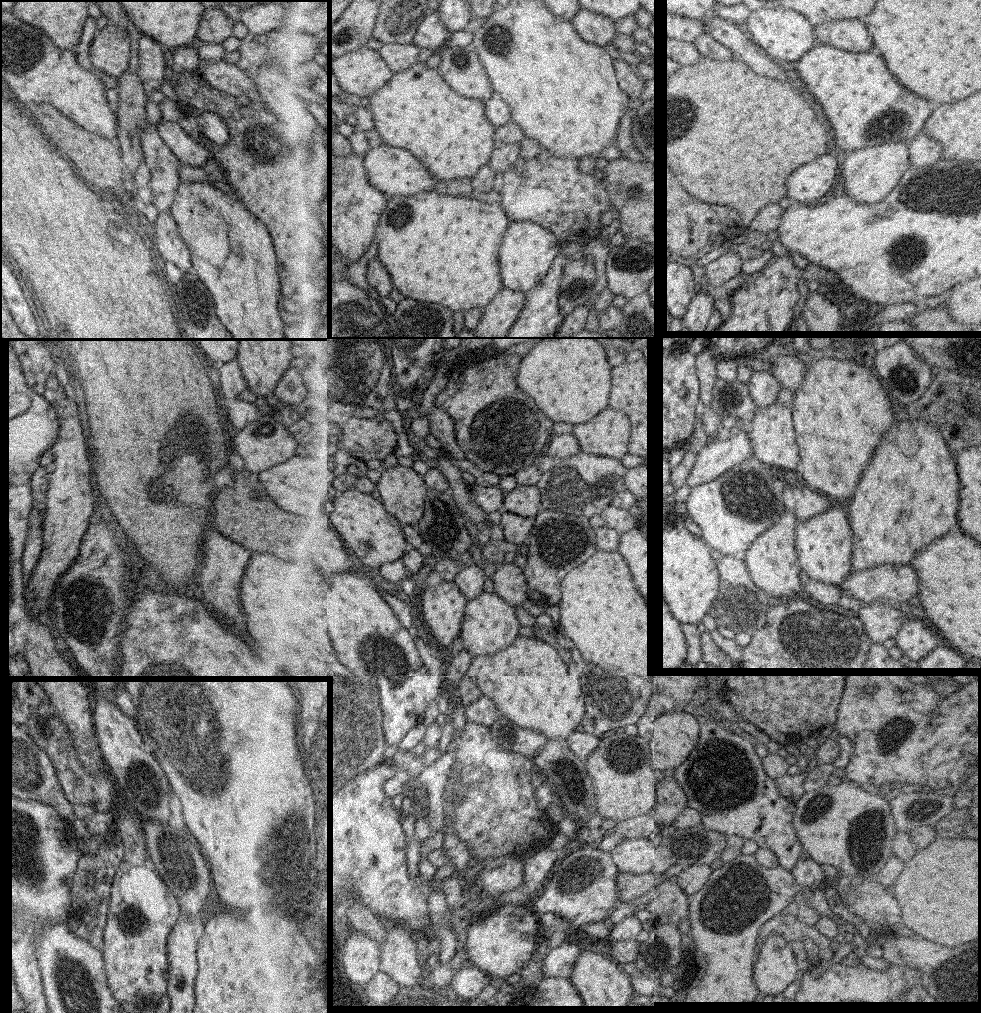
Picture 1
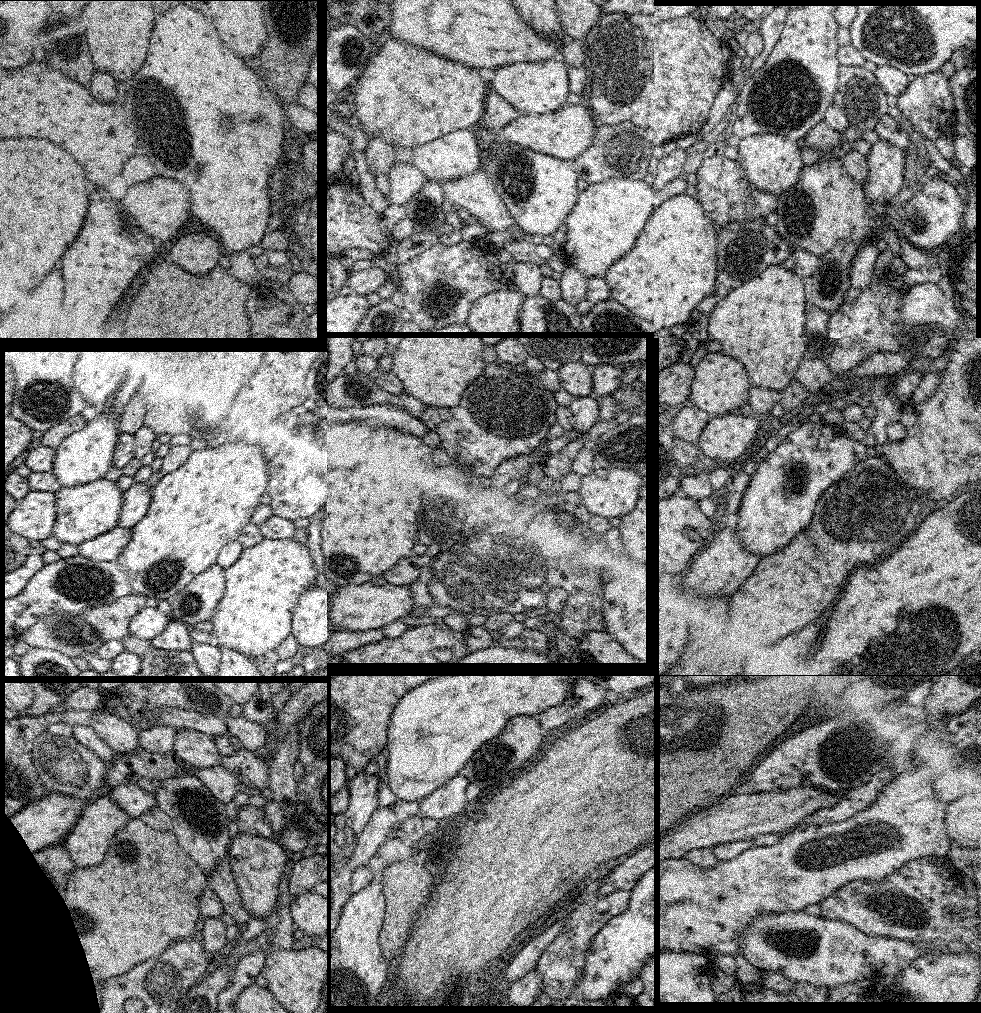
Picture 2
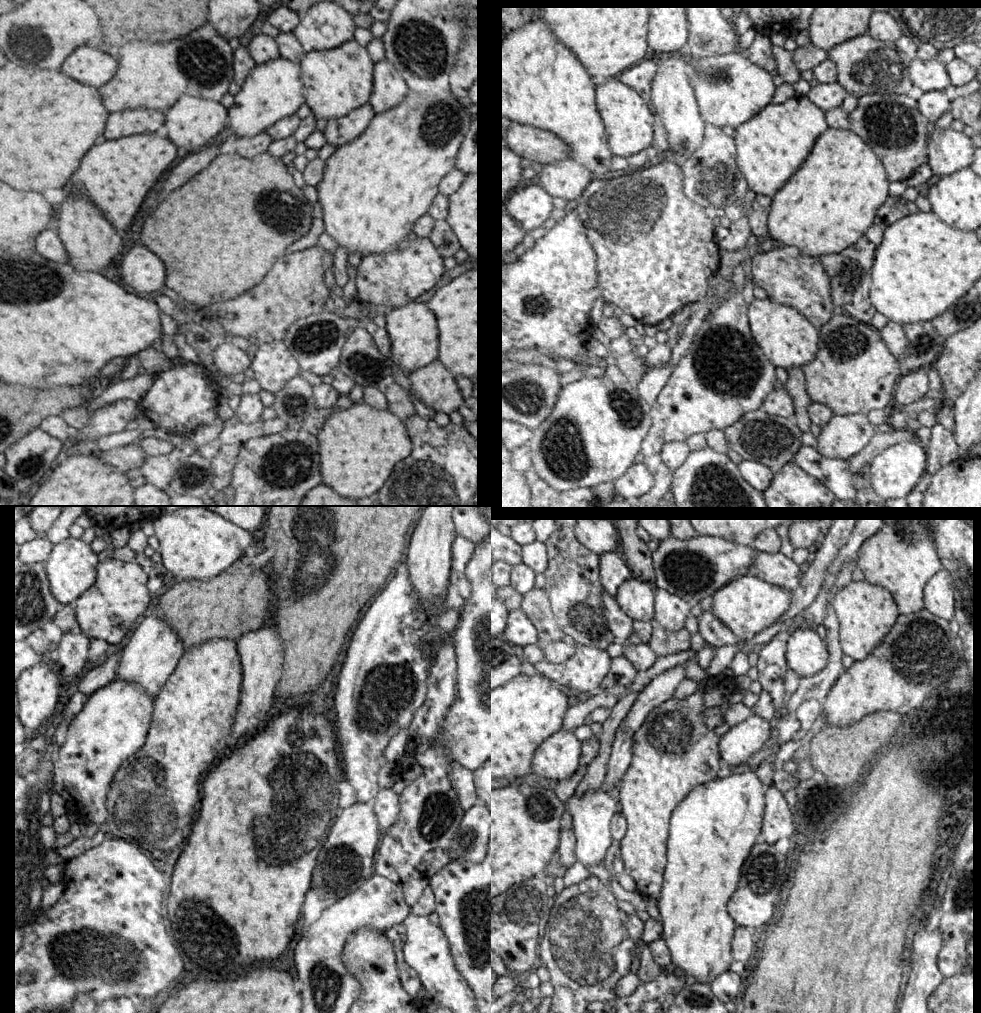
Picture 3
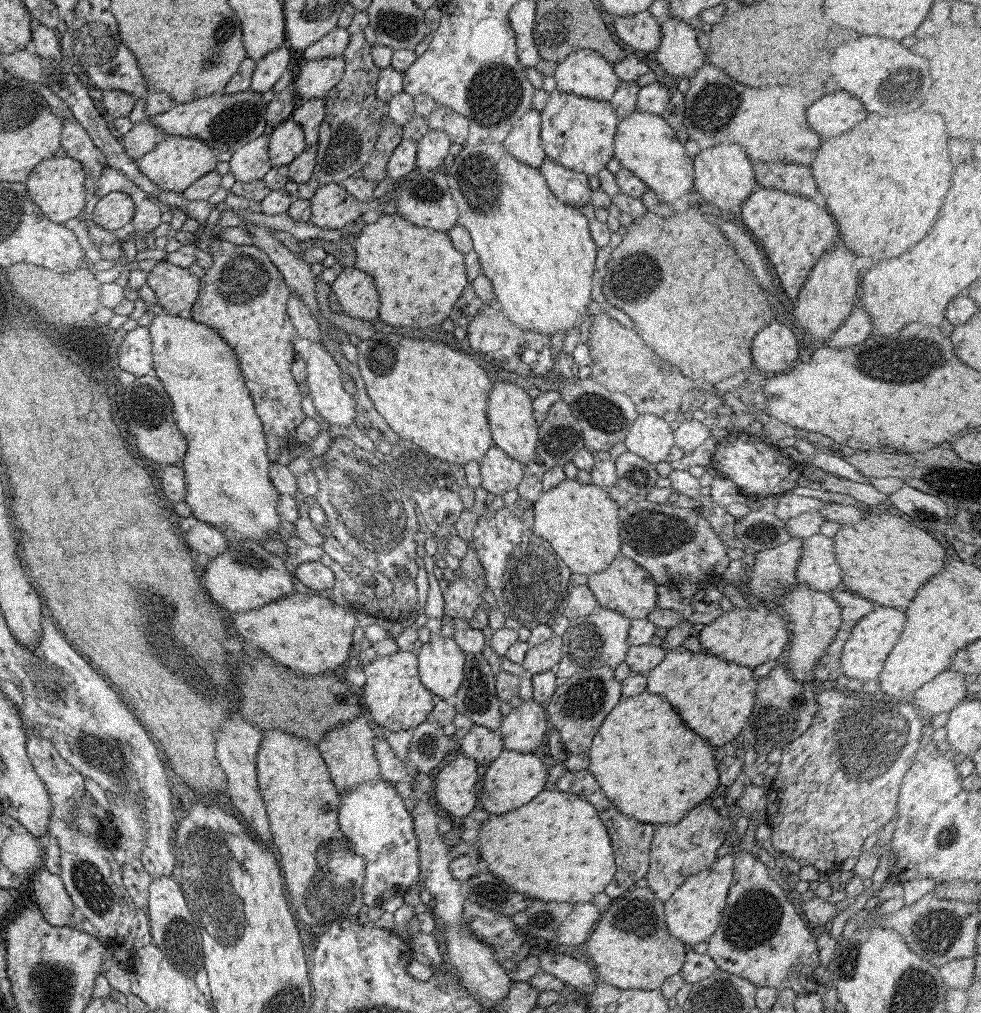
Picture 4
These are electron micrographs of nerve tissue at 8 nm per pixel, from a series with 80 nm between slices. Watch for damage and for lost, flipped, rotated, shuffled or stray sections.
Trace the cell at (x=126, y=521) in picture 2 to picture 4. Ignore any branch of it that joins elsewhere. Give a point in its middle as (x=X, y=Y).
(x=573, y=189)

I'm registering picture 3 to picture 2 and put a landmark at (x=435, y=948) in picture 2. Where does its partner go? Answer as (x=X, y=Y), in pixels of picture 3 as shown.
(x=907, y=768)

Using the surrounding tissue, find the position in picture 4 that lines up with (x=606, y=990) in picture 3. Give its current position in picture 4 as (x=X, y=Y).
(x=361, y=559)

